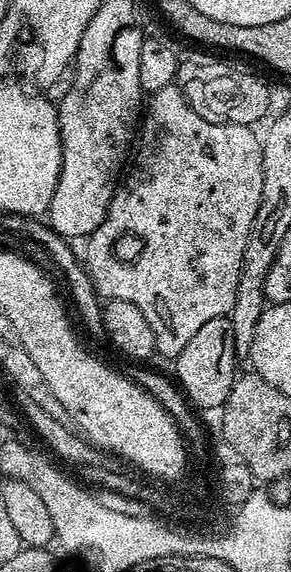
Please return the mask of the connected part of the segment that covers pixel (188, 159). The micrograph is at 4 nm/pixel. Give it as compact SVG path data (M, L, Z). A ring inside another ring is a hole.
M177 84L149 94L144 116L140 121L140 136L136 141L136 152L132 157L132 161L138 164L138 170L127 181L125 178L124 183L119 184L114 190L114 198L110 201L100 227L96 227L96 231L92 231L89 237L85 238L84 264L94 284L95 294L102 299L123 301L132 303L132 307L140 307L144 319L148 319L154 332L155 350L159 354L163 353L167 359L178 357L180 351L184 351L188 339L192 339L192 335L196 335L196 331L200 331L204 323L229 315L232 311L232 303L236 303L236 283L240 283L244 251L248 247L248 235L252 231L252 223L256 219L256 211L260 207L264 187L262 143L259 134L256 135L254 132L255 130L249 125L221 125L220 123L208 123L208 119L200 119L200 115L196 115L196 111L192 111L192 107L184 99Z

